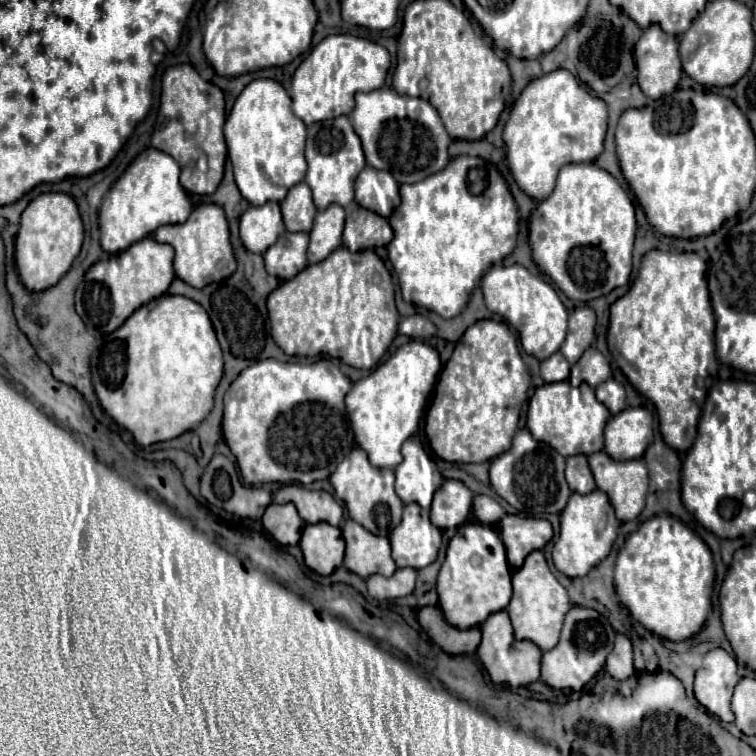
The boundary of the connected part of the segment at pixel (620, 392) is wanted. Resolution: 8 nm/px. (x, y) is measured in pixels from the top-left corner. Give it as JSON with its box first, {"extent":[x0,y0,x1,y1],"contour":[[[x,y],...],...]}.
{"extent":[596,379,626,415],"contour":[[[608,379],[608,381],[604,381],[604,385],[598,385],[596,399],[600,403],[604,403],[612,415],[620,413],[626,407],[625,389],[616,379]]]}

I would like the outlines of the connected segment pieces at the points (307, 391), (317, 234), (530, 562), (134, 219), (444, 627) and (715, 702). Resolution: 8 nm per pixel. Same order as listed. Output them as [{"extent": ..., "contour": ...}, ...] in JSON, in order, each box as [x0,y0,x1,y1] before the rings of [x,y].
[{"extent":[222,359,354,485],"contour":[[[264,359],[244,369],[224,395],[224,421],[222,431],[230,451],[236,455],[240,475],[248,485],[254,483],[300,483],[310,485],[326,479],[336,465],[350,453],[354,439],[346,417],[344,397],[352,381],[330,361],[316,363],[284,363]]]},{"extent":[308,205,344,263],"contour":[[[330,205],[324,211],[316,213],[316,221],[310,231],[308,245],[308,263],[320,263],[334,249],[342,245],[342,229],[344,229],[344,209],[340,205]]]},{"extent":[506,551,572,651],"contour":[[[532,551],[526,557],[524,565],[514,571],[512,585],[514,585],[514,595],[512,595],[512,601],[508,603],[506,611],[514,625],[514,637],[528,639],[528,641],[536,643],[542,651],[556,647],[560,629],[564,623],[564,615],[572,607],[572,603],[570,603],[566,589],[558,583],[558,579],[548,569],[548,563],[540,551]]]},{"extent":[100,147,192,253],"contour":[[[154,147],[144,149],[132,165],[118,177],[100,207],[100,245],[108,253],[120,253],[134,241],[152,235],[160,225],[184,223],[192,211],[192,203],[178,183],[180,167],[168,155]]]},{"extent":[418,607,480,655],"contour":[[[422,607],[418,611],[418,623],[432,637],[432,641],[450,655],[474,653],[480,643],[478,627],[472,627],[468,631],[456,629],[446,623],[446,619],[438,607]]]},{"extent":[694,649,738,721],"contour":[[[712,649],[704,655],[702,667],[696,671],[694,695],[712,715],[722,721],[734,721],[730,699],[738,681],[736,659],[724,649]]]}]

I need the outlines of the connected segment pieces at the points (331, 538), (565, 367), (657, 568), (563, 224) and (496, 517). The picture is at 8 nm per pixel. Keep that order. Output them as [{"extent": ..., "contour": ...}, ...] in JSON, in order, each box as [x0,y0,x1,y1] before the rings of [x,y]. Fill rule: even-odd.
[{"extent":[300,523,344,575],"contour":[[[324,523],[306,525],[300,547],[304,553],[304,563],[320,575],[332,575],[332,571],[342,565],[344,539],[338,527]]]},{"extent":[540,351,570,383],"contour":[[[558,351],[552,357],[544,359],[540,363],[540,375],[546,383],[554,383],[554,381],[566,381],[570,375],[570,363],[564,359],[564,355]]]},{"extent":[614,515,712,641],"contour":[[[658,515],[644,521],[638,531],[626,537],[616,559],[614,585],[618,599],[648,631],[662,639],[684,641],[702,629],[712,607],[712,553],[708,545],[680,519],[672,515]]]},{"extent":[530,163,636,301],"contour":[[[568,163],[560,169],[556,189],[530,213],[530,247],[536,265],[546,273],[566,297],[590,301],[608,295],[614,287],[626,285],[632,273],[632,245],[636,235],[634,205],[620,183],[594,163]]]},{"extent":[474,495,506,525],"contour":[[[474,495],[474,515],[480,523],[486,523],[486,525],[496,525],[506,513],[504,509],[500,507],[500,503],[488,495]]]}]

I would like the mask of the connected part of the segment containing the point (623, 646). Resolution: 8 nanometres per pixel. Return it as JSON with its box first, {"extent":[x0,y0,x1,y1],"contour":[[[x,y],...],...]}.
{"extent":[606,635,636,679],"contour":[[[616,635],[614,649],[606,659],[606,673],[610,673],[614,679],[626,679],[636,673],[632,663],[632,645],[626,635]]]}

